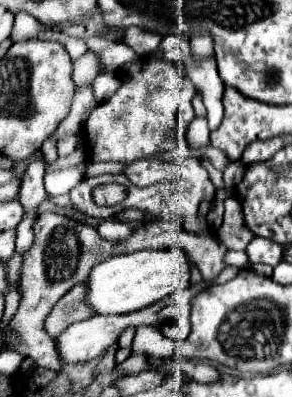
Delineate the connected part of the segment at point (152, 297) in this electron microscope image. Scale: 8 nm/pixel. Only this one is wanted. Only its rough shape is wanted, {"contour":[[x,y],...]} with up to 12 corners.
{"contour":[[181,247],[109,257],[91,269],[97,315],[141,311],[189,287]]}

